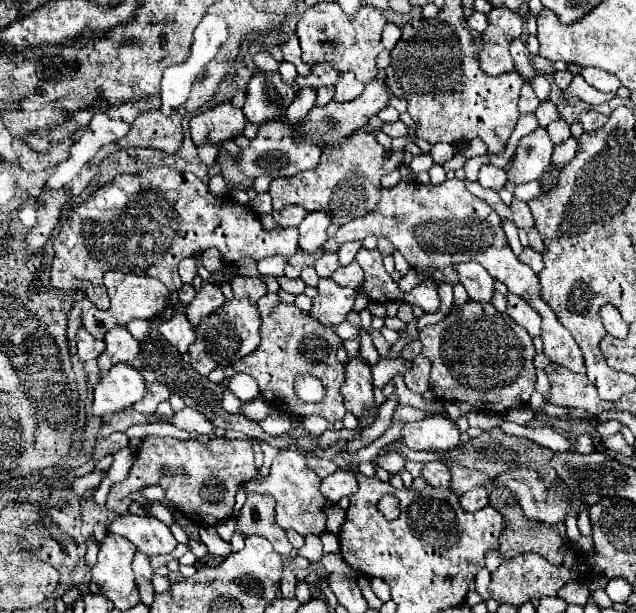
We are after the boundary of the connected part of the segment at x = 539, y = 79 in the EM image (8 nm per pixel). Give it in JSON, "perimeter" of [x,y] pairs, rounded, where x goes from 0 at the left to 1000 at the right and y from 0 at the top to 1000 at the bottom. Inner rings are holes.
{"perimeter":[[[841,122],[838,129],[829,129],[825,135],[832,135],[838,142],[847,165],[860,165],[860,158],[863,158],[863,132],[854,122]]]}

